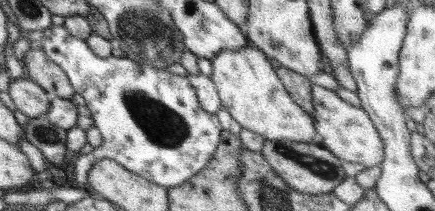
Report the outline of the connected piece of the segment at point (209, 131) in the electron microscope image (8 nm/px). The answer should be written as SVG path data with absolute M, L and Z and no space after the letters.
M52 24L51 28L43 30L43 38L38 45L49 60L58 64L65 72L74 92L83 96L86 107L92 113L92 126L99 129L103 140L101 146L95 147L90 154L81 155L75 162L75 178L73 182L67 182L69 187L88 188L87 174L91 166L103 159L113 160L126 170L167 189L189 181L189 178L206 169L221 143L222 126L216 113L201 108L195 89L185 77L166 69L137 64L125 56L97 56L82 38L73 36L64 26Z

